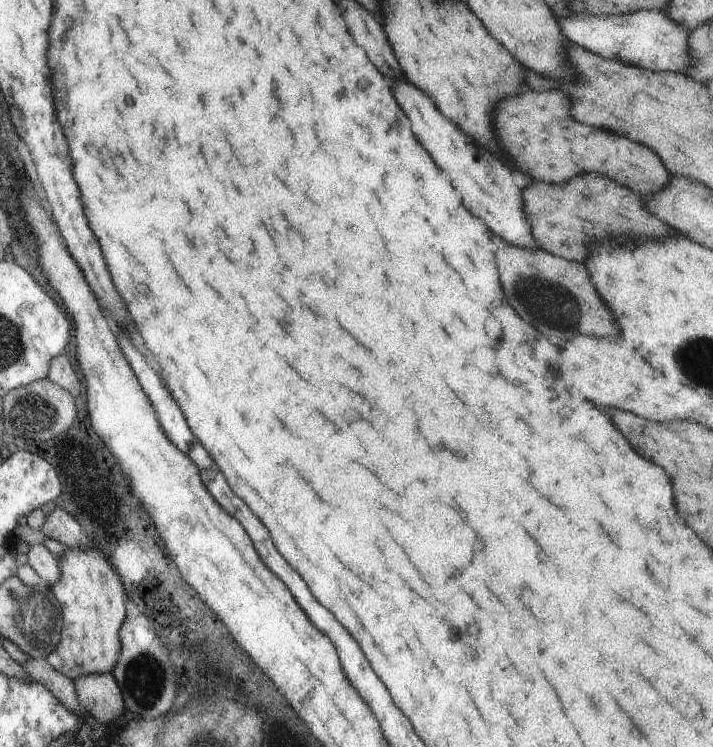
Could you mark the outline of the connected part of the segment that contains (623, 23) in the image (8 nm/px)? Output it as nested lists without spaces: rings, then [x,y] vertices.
[[[638,10],[620,15],[590,15],[570,13],[568,17],[557,17],[559,28],[567,41],[607,60],[618,60],[640,69],[686,75],[692,65],[688,55],[688,34],[686,28],[665,18],[659,11]]]

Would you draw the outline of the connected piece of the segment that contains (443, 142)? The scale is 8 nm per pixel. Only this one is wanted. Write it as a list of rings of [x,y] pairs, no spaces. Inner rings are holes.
[[[403,76],[391,80],[391,90],[401,110],[409,118],[411,132],[415,134],[415,138],[429,152],[433,162],[449,174],[451,184],[461,192],[463,206],[471,214],[479,216],[489,226],[489,230],[493,234],[499,234],[499,238],[503,238],[505,242],[521,248],[527,246],[538,249],[536,240],[529,232],[530,224],[526,221],[522,209],[522,199],[519,200],[519,188],[513,184],[505,164],[501,164],[499,158],[489,154],[485,148],[475,146],[455,123],[443,120],[437,108],[433,108],[433,104],[429,102],[429,95],[425,96],[425,91],[413,88]]]

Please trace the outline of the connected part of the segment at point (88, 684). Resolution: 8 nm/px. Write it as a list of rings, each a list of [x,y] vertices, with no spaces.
[[[110,672],[76,676],[73,682],[80,709],[89,712],[101,725],[124,712],[122,692]]]

